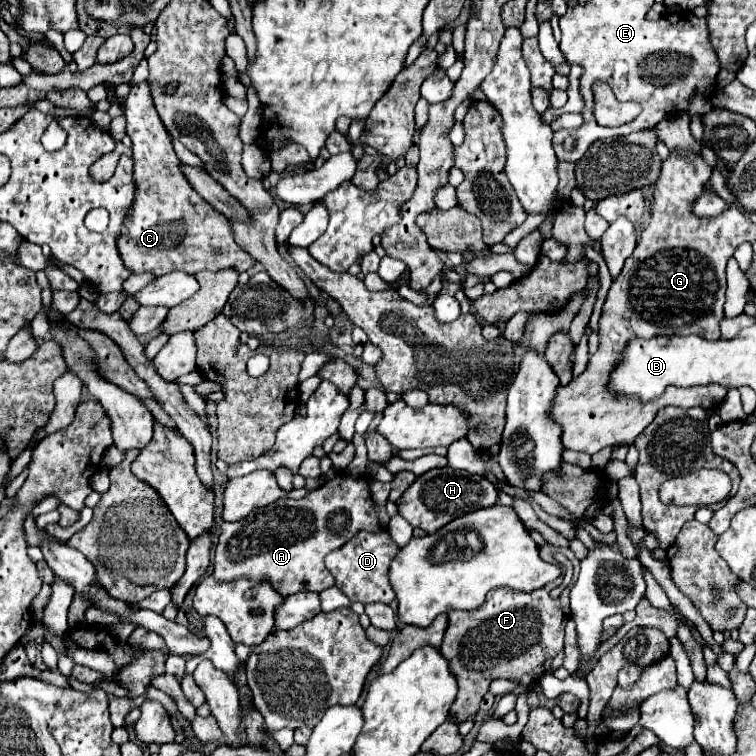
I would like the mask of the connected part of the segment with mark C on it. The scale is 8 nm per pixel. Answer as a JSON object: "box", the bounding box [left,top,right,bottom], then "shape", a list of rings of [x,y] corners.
{"box":[117,82,255,276],"shape":[[[147,82],[131,86],[125,100],[125,118],[127,134],[133,140],[135,198],[123,220],[117,248],[127,270],[131,270],[131,274],[151,272],[153,276],[163,276],[171,270],[195,274],[199,270],[219,272],[233,268],[245,272],[253,268],[255,260],[235,244],[227,218],[207,200],[199,198],[179,170],[181,162],[175,156],[171,136],[153,106]]]}

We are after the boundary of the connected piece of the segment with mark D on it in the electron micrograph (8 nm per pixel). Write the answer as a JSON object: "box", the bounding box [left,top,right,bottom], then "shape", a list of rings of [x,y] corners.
{"box":[325,530,399,604],"shape":[[[361,530],[347,544],[343,544],[339,550],[333,550],[331,554],[327,554],[325,556],[325,566],[333,574],[335,586],[351,602],[359,600],[363,604],[371,604],[371,602],[389,604],[389,602],[395,600],[395,592],[391,590],[387,572],[389,572],[389,564],[395,558],[397,552],[399,552],[399,546],[391,540],[387,530],[381,530],[381,532]]]}

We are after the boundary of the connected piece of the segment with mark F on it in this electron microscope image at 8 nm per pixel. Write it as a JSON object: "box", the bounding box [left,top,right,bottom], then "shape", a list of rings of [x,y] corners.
{"box":[439,544,580,724],"shape":[[[551,544],[539,546],[540,557],[549,563],[554,563],[555,552],[564,554],[573,565],[574,575],[572,582],[557,600],[553,600],[550,591],[559,586],[563,580],[563,573],[554,582],[533,590],[533,592],[515,592],[507,588],[491,590],[487,600],[479,610],[463,612],[451,610],[447,614],[449,624],[439,646],[439,652],[447,658],[451,674],[457,678],[457,698],[449,710],[449,718],[457,724],[473,718],[479,710],[483,694],[491,680],[495,678],[515,678],[525,688],[531,682],[537,682],[543,674],[549,672],[551,660],[563,648],[563,630],[569,618],[569,590],[577,580],[580,570],[580,561],[568,547],[557,547]]]}

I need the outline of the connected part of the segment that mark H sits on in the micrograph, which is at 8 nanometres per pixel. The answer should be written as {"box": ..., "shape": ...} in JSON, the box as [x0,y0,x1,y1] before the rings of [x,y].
{"box":[397,466,497,534],"shape":[[[445,466],[429,470],[427,474],[419,476],[399,498],[397,510],[413,528],[421,528],[427,534],[433,534],[447,522],[451,522],[455,516],[459,516],[463,510],[471,508],[481,510],[495,504],[497,504],[497,488],[487,478]]]}

